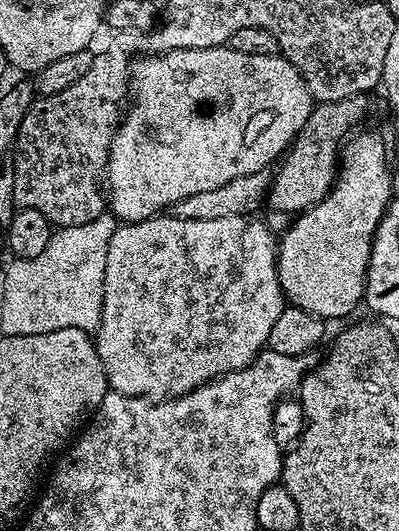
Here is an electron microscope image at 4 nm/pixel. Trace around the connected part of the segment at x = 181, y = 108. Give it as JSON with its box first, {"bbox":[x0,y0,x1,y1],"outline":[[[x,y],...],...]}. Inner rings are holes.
{"bbox":[103,45,315,224],"outline":[[[227,45],[219,47],[180,47],[174,51],[149,53],[136,64],[132,64],[129,73],[129,87],[137,90],[137,104],[124,112],[123,118],[118,122],[117,132],[109,146],[109,164],[105,167],[103,187],[107,192],[107,207],[114,219],[122,224],[138,223],[144,219],[154,218],[166,209],[172,209],[176,203],[183,201],[183,197],[192,197],[194,193],[203,193],[206,189],[219,189],[219,185],[227,185],[227,181],[235,181],[235,177],[243,177],[247,173],[266,170],[288,151],[290,143],[303,129],[307,117],[313,112],[315,100],[307,89],[299,69],[291,65],[284,55],[278,53],[267,57],[247,57],[247,53],[235,53]]]}

